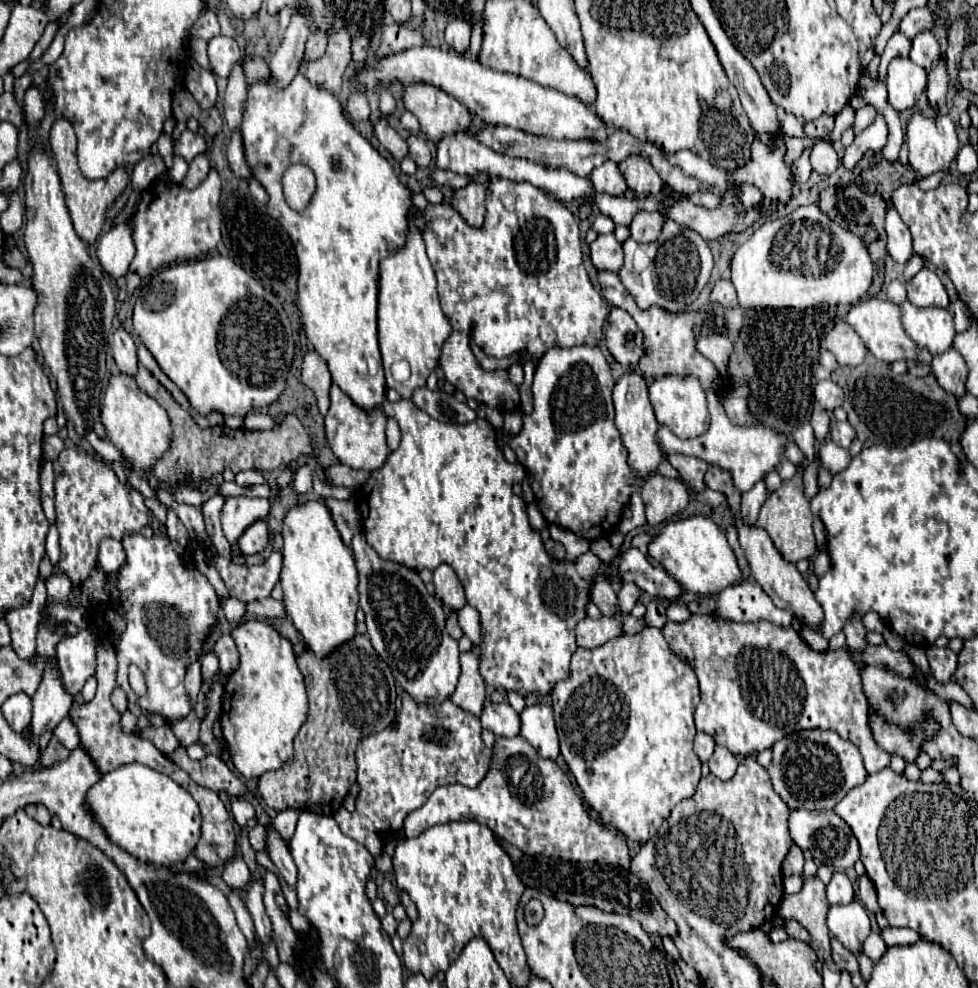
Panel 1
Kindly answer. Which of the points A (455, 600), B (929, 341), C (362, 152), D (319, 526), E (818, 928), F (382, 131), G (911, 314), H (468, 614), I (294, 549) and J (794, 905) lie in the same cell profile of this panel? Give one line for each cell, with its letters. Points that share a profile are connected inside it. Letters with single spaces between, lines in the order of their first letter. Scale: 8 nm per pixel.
A
B G
C
D I
E J
F
H

